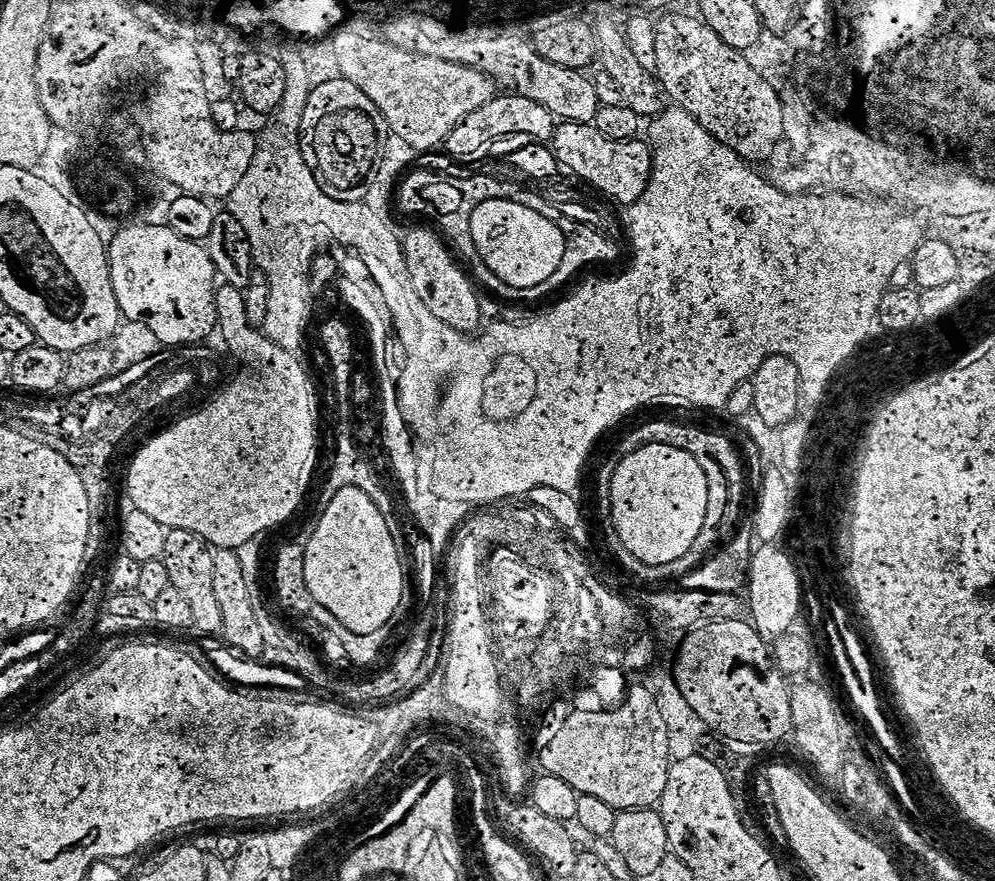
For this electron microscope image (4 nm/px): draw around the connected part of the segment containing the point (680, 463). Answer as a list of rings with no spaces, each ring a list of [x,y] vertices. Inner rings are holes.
[[[651,444],[627,456],[611,478],[612,517],[626,550],[650,566],[666,566],[685,556],[706,522],[708,487],[702,466],[686,450]]]

